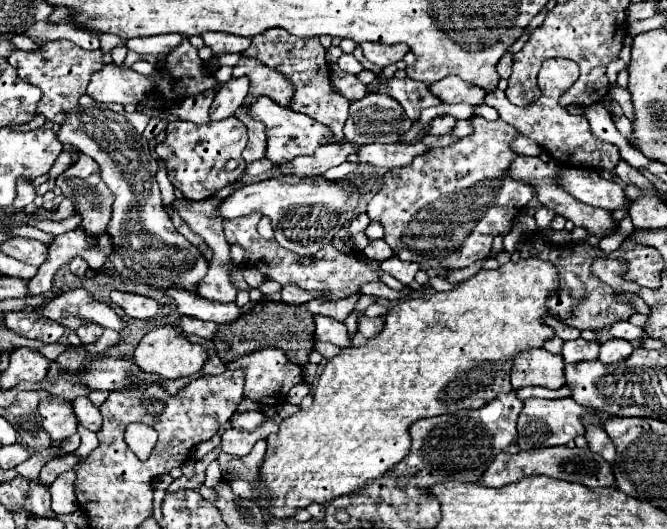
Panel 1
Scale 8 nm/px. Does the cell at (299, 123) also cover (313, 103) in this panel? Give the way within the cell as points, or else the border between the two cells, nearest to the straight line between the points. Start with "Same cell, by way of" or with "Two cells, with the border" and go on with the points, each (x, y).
Two cells, with the border (289, 107), (294, 111), (309, 115), (318, 123), (323, 123), (323, 126), (333, 131), (333, 136), (337, 141)

